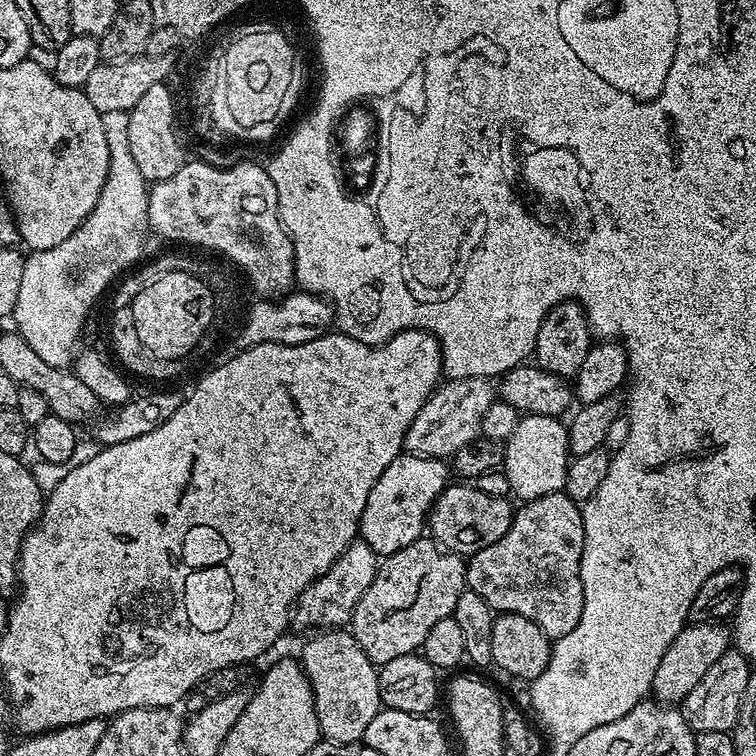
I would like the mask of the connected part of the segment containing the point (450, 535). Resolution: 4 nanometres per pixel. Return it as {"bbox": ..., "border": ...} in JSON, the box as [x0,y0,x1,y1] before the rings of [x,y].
{"bbox":[427,482,514,558],"border":[[[452,482],[432,503],[427,527],[430,529],[431,539],[441,548],[467,558],[478,550],[491,546],[493,542],[498,542],[498,538],[502,538],[502,534],[510,530],[513,515],[514,504],[508,496],[482,494],[482,490],[471,483]]]}

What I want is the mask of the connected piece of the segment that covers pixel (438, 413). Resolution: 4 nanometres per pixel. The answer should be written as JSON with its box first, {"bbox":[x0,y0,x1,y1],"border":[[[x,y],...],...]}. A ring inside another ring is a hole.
{"bbox":[404,376,498,460],"border":[[[467,376],[461,380],[445,379],[431,398],[418,410],[410,430],[406,430],[404,452],[413,456],[429,456],[435,460],[450,458],[462,446],[480,436],[482,414],[490,410],[498,392],[492,389],[493,381],[486,376]]]}

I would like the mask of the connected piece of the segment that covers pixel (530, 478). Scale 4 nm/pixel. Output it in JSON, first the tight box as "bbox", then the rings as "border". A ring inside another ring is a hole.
{"bbox":[502,415,569,502],"border":[[[521,415],[518,426],[514,426],[514,434],[510,434],[504,444],[502,471],[510,482],[511,495],[523,502],[561,491],[566,482],[569,459],[568,430],[563,419]]]}

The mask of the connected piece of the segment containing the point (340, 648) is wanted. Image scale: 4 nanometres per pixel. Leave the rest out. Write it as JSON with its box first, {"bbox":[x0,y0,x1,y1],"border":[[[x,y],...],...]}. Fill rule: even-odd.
{"bbox":[300,629,382,743],"border":[[[323,629],[311,636],[302,648],[300,661],[315,694],[321,735],[331,743],[357,743],[363,739],[366,727],[382,707],[377,665],[365,654],[351,631]]]}

